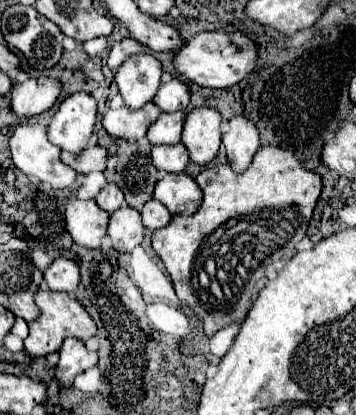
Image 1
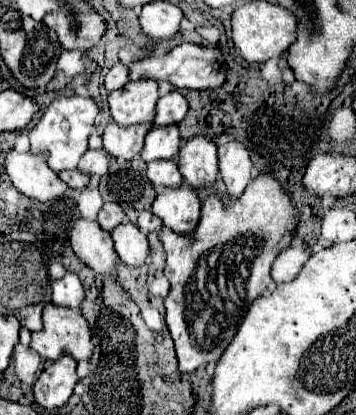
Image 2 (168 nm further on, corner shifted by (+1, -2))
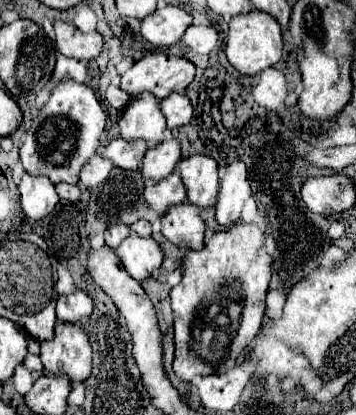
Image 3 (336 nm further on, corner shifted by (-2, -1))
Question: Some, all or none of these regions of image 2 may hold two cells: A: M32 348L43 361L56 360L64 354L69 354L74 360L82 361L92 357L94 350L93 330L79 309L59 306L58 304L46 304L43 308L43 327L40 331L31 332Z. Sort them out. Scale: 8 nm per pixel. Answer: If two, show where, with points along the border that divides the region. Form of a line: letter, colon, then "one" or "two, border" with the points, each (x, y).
A: one

